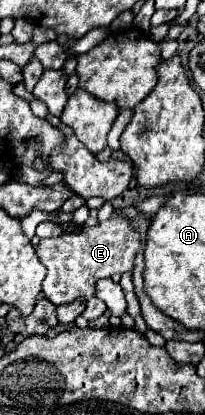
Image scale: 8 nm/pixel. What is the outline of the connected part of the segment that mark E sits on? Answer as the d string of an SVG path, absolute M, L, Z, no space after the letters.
M110 217L94 227L84 225L82 233L72 235L64 233L52 239L40 239L36 255L42 265L48 269L46 279L42 281L42 291L48 301L54 305L70 303L78 297L86 299L86 311L82 313L88 321L104 315L106 303L94 297L94 287L98 279L112 277L114 273L130 273L134 267L134 257L140 247L140 235L130 227L130 219Z

